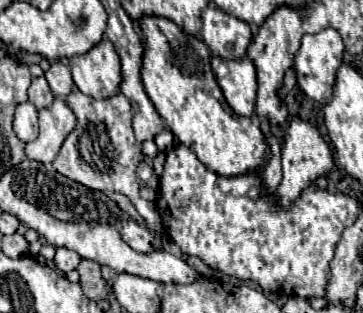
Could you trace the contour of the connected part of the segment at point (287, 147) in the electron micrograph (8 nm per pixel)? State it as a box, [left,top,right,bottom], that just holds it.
[276,115,332,207]

